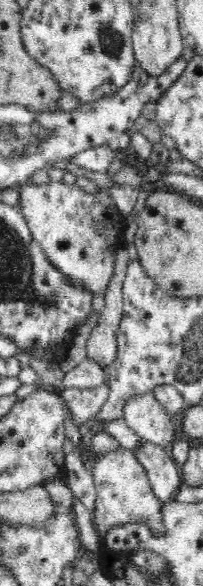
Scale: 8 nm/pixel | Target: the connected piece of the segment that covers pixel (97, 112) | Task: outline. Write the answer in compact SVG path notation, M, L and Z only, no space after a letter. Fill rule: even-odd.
M180 57L160 74L151 74L141 68L135 59L132 76L115 93L82 103L79 109L49 112L48 157L72 158L85 149L99 145L112 147L117 153L125 152L130 147L134 121L140 116L142 106L149 101L157 102L158 97L183 71L186 63L187 60Z

